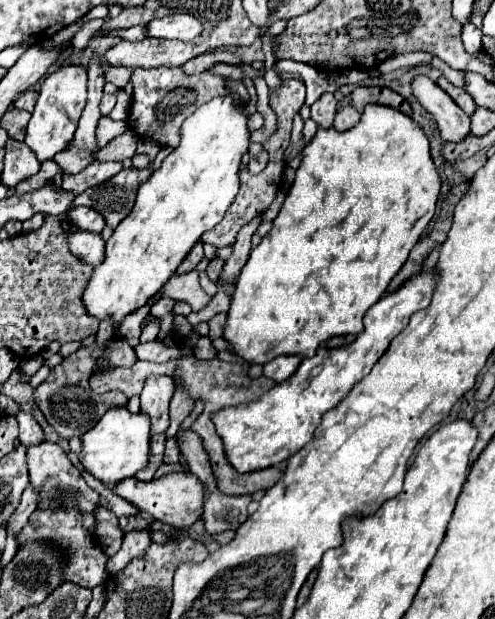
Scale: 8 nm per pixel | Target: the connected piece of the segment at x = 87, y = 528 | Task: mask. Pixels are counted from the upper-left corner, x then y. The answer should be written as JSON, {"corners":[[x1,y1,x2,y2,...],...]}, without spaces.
{"corners":[[48,510,35,511,29,518,28,526,22,530,22,538,20,544,26,540,54,540,58,544,62,544,64,550,68,550,70,558,66,562,66,580,76,582,80,586,86,588,94,588,98,584,104,582,106,578,106,562,108,556,102,552,100,544,96,544,96,536,94,536,94,514,78,514,76,510,60,510,60,512,52,512]]}

